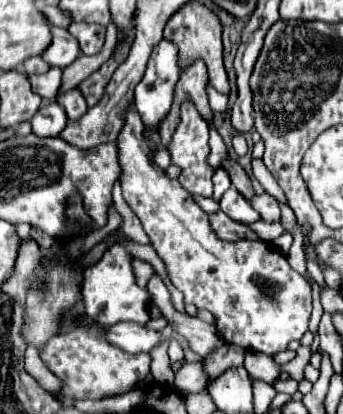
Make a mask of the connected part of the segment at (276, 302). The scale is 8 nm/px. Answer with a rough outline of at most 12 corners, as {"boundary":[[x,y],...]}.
{"boundary":[[117,143],[123,199],[185,303],[275,355],[301,339],[311,285],[275,245],[221,241],[143,143]]}

